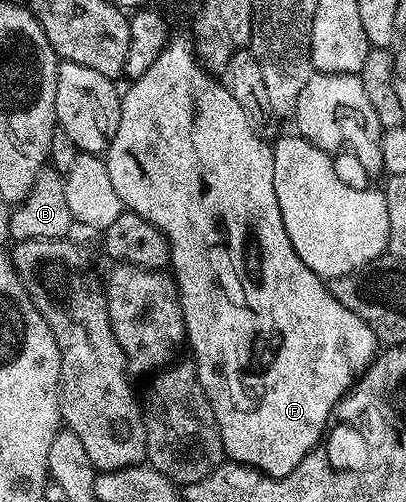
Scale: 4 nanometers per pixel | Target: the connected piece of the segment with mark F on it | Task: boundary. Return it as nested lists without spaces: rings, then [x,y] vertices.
[[[171,39],[156,62],[152,62],[152,66],[148,66],[148,70],[144,70],[144,74],[131,83],[134,85],[127,92],[125,89],[120,122],[112,142],[106,147],[104,159],[108,166],[108,178],[112,178],[112,187],[121,198],[123,209],[136,212],[155,224],[170,243],[169,267],[174,283],[178,285],[178,301],[182,307],[188,348],[190,344],[194,351],[192,363],[198,369],[200,386],[210,399],[212,414],[220,430],[223,453],[231,461],[248,464],[266,476],[280,477],[292,473],[302,458],[319,447],[339,400],[354,387],[356,378],[361,377],[378,356],[380,341],[372,326],[344,307],[330,292],[327,281],[310,270],[300,260],[300,254],[292,250],[292,242],[288,242],[288,230],[284,230],[284,218],[280,218],[276,186],[272,182],[273,147],[262,141],[265,140],[263,133],[254,127],[248,114],[240,110],[240,102],[232,98],[229,87],[225,83],[217,84],[209,75],[213,76],[198,59],[189,39]]]

